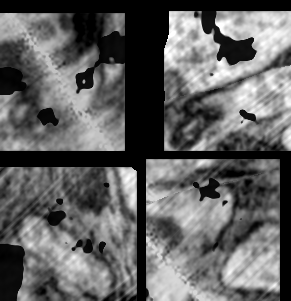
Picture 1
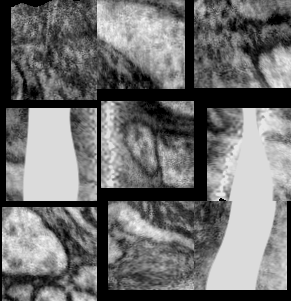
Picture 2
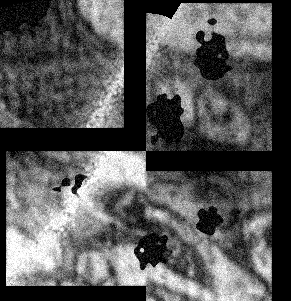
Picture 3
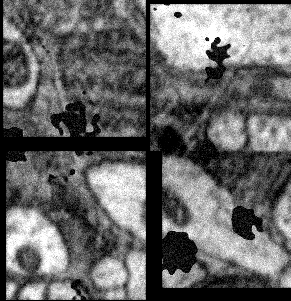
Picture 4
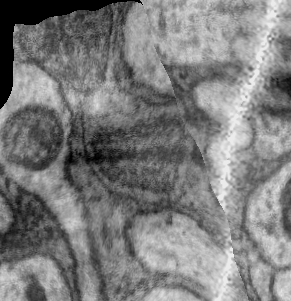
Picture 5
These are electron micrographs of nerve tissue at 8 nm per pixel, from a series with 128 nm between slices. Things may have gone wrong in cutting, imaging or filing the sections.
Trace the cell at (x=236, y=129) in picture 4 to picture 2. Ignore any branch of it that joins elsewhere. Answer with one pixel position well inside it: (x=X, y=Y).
(x=142, y=142)

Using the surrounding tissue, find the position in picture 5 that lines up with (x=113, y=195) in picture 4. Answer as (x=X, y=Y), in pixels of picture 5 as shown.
(x=127, y=238)

